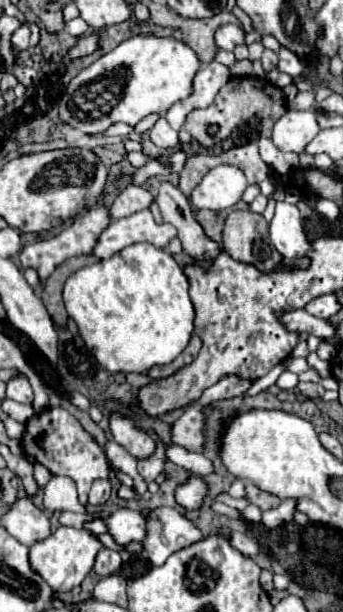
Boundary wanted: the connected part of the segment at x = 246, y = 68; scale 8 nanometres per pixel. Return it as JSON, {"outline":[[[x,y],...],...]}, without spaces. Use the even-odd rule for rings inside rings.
{"outline":[[[248,59],[235,61],[230,66],[232,76],[251,76],[252,75],[252,62]]]}

